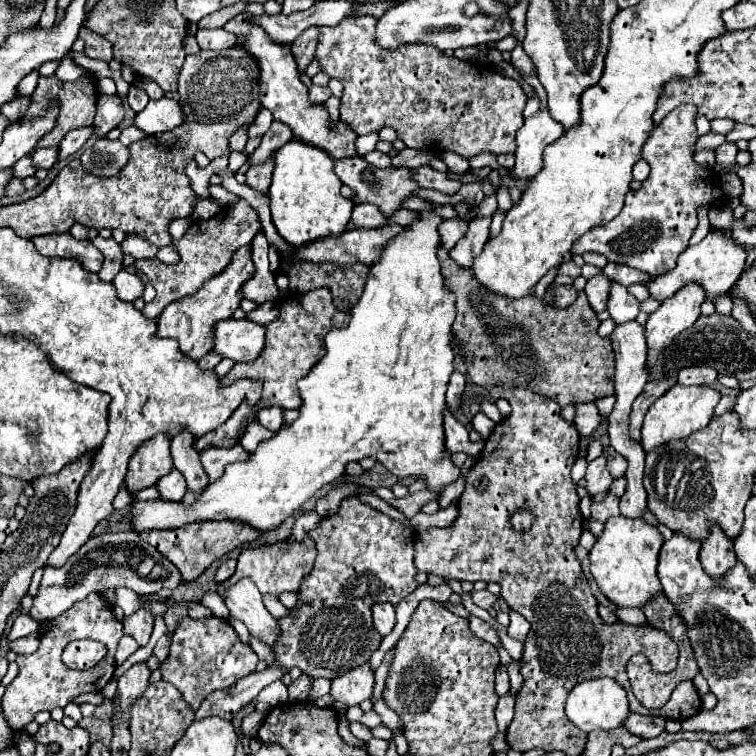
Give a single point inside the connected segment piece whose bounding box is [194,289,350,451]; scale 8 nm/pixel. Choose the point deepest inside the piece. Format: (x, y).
(295, 341)

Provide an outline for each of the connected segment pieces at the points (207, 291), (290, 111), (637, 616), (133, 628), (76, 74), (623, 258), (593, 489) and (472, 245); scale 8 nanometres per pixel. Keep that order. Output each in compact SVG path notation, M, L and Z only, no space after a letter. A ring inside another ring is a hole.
M244 245L232 255L230 265L220 275L214 275L212 279L208 279L198 289L198 293L184 297L176 303L170 303L162 311L162 315L158 317L158 337L172 337L180 343L180 349L184 355L188 355L194 361L202 359L214 347L214 325L218 321L230 319L232 313L240 307L240 301L244 299L242 285L250 277L254 277L254 265L250 261L250 245Z
M240 13L234 19L230 19L224 29L238 35L238 37L245 37L243 47L252 54L252 57L258 61L260 65L260 101L262 107L268 109L276 121L286 123L294 135L306 143L312 143L320 149L324 149L330 157L334 159L342 159L342 157L354 157L356 149L354 149L354 141L356 141L356 133L346 127L342 121L338 125L330 125L330 117L324 105L312 105L308 99L308 89L302 85L300 81L300 73L296 69L296 59L290 51L288 45L278 45L274 43L266 31L262 31L262 27L252 23L254 15L250 13Z
M632 607L630 609L616 609L616 615L618 615L620 621L630 623L630 625L638 625L638 627L648 625L646 615L642 613L642 609L632 609Z
M140 607L134 615L124 617L124 633L132 635L140 647L148 643L152 627L154 627L154 615L146 607Z
M68 53L68 55L60 61L58 69L54 71L54 77L60 79L60 81L76 81L76 79L80 79L82 75L86 75L86 71L84 71L80 65L74 63L72 53Z
M680 105L654 127L642 149L642 159L652 167L648 179L638 191L626 193L626 205L620 215L606 225L590 229L572 245L574 255L594 251L612 263L630 265L650 277L674 269L678 255L688 247L688 239L698 227L698 209L710 209L726 199L720 187L720 175L694 161L694 141L698 141L694 117L694 105Z
M600 455L596 461L592 461L588 465L588 471L586 471L586 491L590 497L598 495L598 493L606 493L608 487L612 485L612 477L606 469L606 459Z
M476 217L470 221L466 235L456 243L456 247L450 251L450 257L460 267L470 267L474 257L482 251L484 243L488 241L488 229L490 229L492 217Z

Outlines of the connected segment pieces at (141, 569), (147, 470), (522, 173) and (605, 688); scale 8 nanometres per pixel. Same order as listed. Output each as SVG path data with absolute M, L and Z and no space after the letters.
M136 531L104 533L88 539L62 567L46 567L38 595L30 609L36 621L50 621L68 611L88 593L104 593L110 587L126 587L140 595L152 595L160 589L176 589L180 585L178 569L152 545L146 545Z
M156 435L152 441L146 441L130 459L130 467L124 479L126 489L136 495L146 487L156 485L158 479L164 477L164 473L170 473L172 467L170 439L166 439L166 435Z
M548 109L536 111L528 117L522 129L516 133L516 165L512 173L518 179L532 179L542 169L542 151L546 145L554 143L564 133L562 125L558 125Z
M590 679L590 681L582 681L578 683L570 693L568 693L568 701L566 701L566 717L582 731L590 733L594 729L616 729L624 723L626 715L630 713L628 709L628 699L626 699L626 691L614 681L614 679Z

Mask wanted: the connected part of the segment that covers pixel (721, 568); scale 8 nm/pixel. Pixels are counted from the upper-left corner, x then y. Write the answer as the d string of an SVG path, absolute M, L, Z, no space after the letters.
M712 525L708 537L702 541L700 561L710 577L720 579L736 563L734 539L726 537L726 533L718 529L718 525Z

